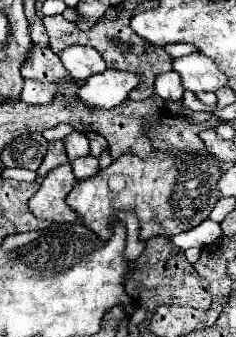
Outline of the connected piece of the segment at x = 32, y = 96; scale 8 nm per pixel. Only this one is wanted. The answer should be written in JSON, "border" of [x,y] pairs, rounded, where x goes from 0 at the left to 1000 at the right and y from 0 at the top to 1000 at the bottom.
{"border":[[[119,234],[102,246],[85,297],[119,312],[186,312],[220,294],[220,264],[229,258],[186,258],[186,246],[144,246],[136,234]]]}

